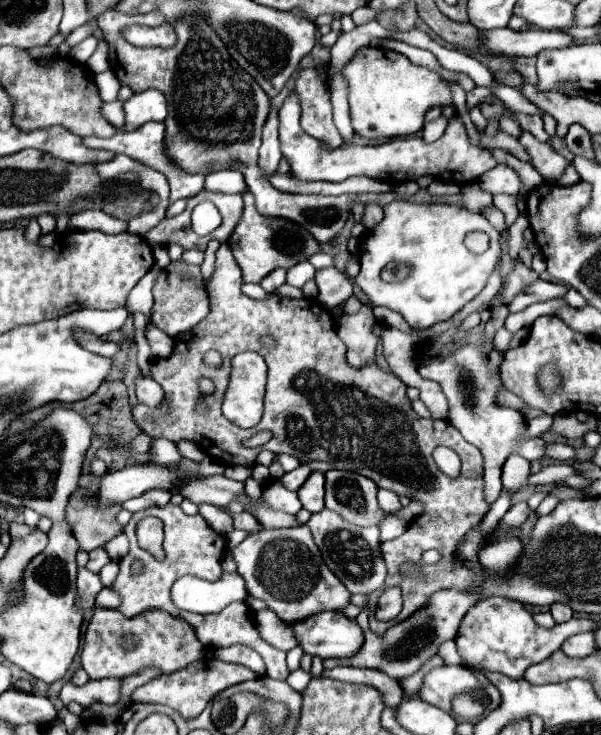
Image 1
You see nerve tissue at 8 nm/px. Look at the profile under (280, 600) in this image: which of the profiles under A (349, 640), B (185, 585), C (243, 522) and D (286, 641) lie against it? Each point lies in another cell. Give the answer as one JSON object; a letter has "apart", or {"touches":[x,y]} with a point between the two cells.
{"A":{"touches":[314,614]},"B":{"touches":[244,583]},"C":{"touches":[255,531]},"D":{"touches":[278,616]}}

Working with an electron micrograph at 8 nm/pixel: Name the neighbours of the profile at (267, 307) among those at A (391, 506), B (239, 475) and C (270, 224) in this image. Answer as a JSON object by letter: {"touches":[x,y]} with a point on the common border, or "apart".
{"A":{"touches":[391,490]},"B":{"touches":[237,464]},"C":{"touches":[235,261]}}

